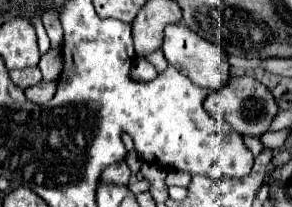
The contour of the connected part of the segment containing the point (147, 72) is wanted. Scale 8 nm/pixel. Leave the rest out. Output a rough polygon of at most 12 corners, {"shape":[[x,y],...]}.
{"shape":[[148,61],[132,67],[130,77],[134,81],[152,81],[158,77]]}

